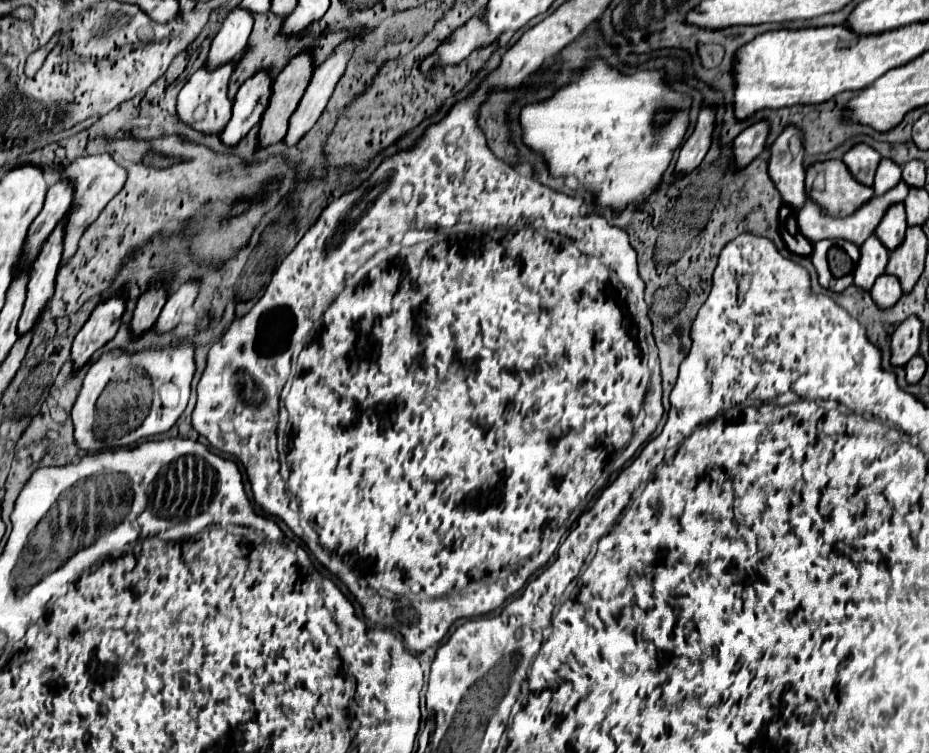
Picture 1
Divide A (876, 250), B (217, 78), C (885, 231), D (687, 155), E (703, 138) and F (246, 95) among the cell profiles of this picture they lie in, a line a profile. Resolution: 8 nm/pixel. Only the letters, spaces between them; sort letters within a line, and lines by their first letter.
A
B
C
D E
F

